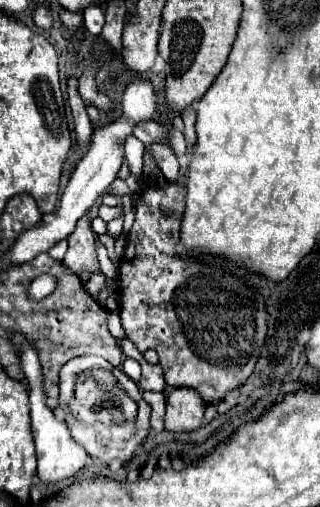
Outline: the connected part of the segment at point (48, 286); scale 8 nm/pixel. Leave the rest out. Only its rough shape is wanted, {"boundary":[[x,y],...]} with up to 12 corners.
{"boundary":[[43,274],[33,282],[29,294],[45,298],[56,288],[56,278]]}

